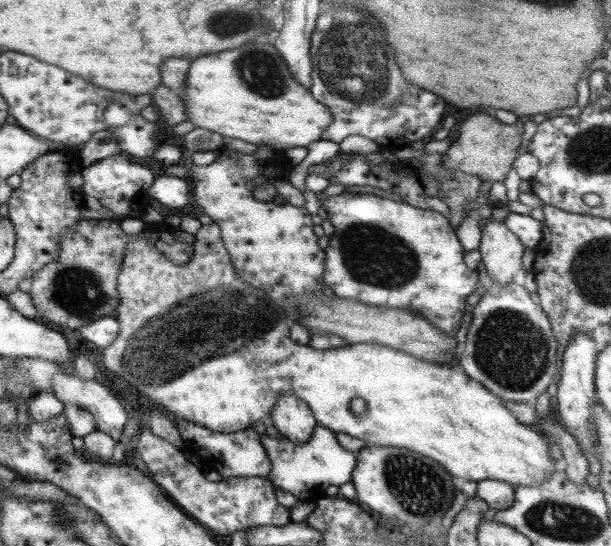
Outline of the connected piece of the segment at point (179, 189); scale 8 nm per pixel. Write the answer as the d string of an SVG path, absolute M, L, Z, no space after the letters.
M158 174L149 186L148 195L151 200L156 200L163 207L168 207L171 212L177 212L189 202L191 186L186 179Z

